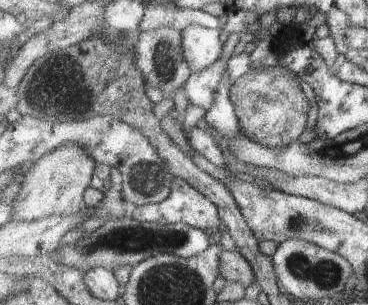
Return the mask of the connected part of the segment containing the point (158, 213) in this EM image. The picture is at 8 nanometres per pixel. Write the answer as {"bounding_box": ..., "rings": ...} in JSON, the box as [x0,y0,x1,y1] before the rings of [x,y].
{"bounding_box":[130,177,224,235],"rings":[[[174,177],[172,193],[166,201],[159,204],[137,206],[132,209],[130,217],[139,222],[152,222],[162,225],[183,223],[190,227],[201,229],[208,235],[217,232],[220,233],[221,227],[224,224],[220,217],[218,206],[214,202],[211,202],[205,194],[201,194],[195,187],[187,183],[187,181],[177,177]]]}

